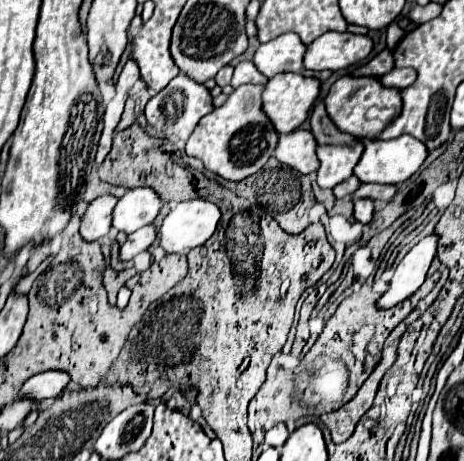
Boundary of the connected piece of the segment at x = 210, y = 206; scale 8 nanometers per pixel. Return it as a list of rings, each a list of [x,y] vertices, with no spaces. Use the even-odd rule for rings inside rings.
[[[202,198],[178,202],[158,228],[160,246],[166,254],[188,254],[214,234],[220,216],[214,202]]]

